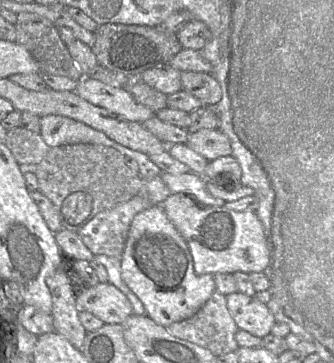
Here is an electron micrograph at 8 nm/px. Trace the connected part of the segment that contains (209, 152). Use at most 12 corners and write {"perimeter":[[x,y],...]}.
{"perimeter":[[218,128],[190,132],[186,144],[208,161],[232,153]]}

